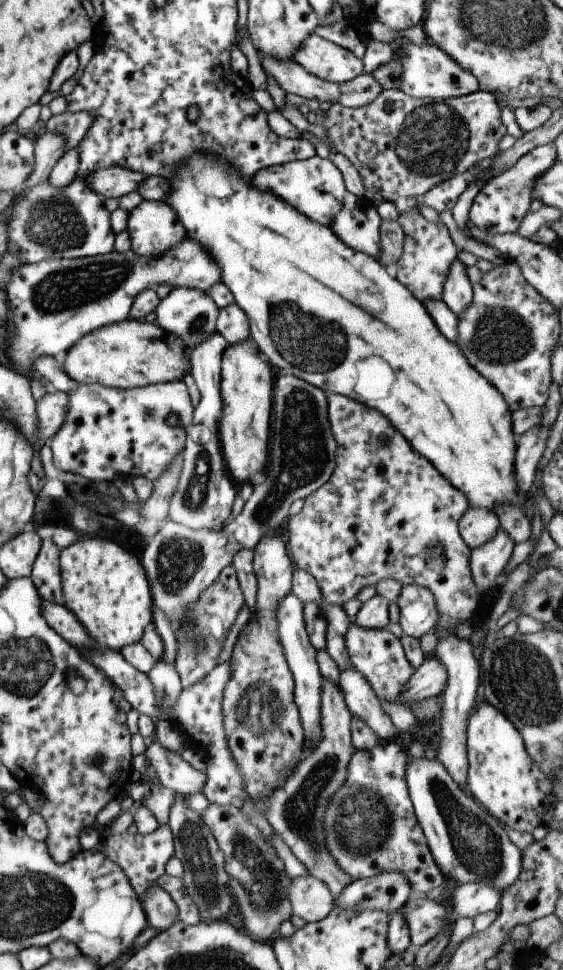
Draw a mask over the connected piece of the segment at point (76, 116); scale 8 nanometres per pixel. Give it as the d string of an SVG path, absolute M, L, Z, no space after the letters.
M67 110L63 114L52 115L52 118L46 122L46 126L48 131L58 132L64 136L65 152L70 152L86 136L92 122L94 122L94 116L90 112L72 113Z

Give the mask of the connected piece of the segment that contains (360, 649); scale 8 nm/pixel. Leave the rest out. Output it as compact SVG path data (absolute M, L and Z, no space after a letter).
M353 622L346 632L346 650L350 654L352 665L366 678L378 698L404 704L400 702L400 692L404 690L406 682L414 676L415 669L406 658L398 637L388 629L364 630Z

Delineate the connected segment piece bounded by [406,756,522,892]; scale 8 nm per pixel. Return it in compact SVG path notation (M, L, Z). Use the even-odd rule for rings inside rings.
M407 756L406 784L420 828L424 831L434 862L456 884L480 882L504 892L522 872L522 852L506 834L506 827L474 797L458 788L446 767L436 758L416 760Z

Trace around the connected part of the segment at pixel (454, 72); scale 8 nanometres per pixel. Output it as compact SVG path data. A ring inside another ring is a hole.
M408 42L403 44L396 57L399 56L402 60L402 75L391 86L402 90L404 94L418 98L418 100L448 100L468 96L479 90L479 82L470 72L466 72L460 64L456 64L446 52L442 52L435 44L420 44L420 46Z

